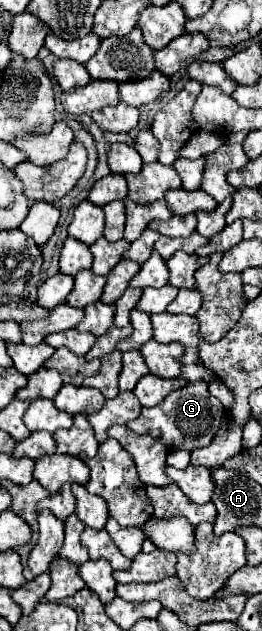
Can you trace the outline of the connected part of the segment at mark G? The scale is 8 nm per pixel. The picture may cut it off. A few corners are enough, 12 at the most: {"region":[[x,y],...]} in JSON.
{"region":[[206,382],[142,408],[126,426],[168,450],[210,444],[226,412]]}

